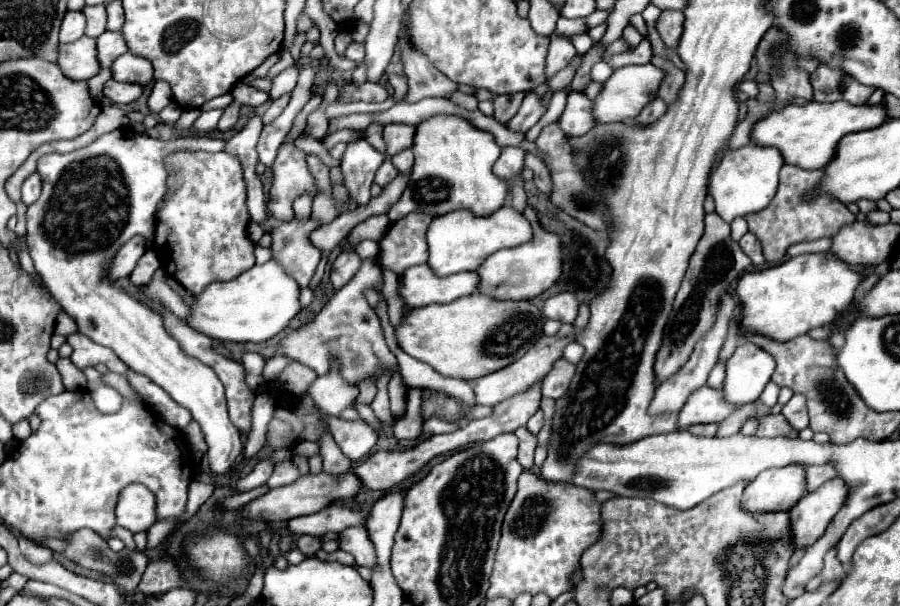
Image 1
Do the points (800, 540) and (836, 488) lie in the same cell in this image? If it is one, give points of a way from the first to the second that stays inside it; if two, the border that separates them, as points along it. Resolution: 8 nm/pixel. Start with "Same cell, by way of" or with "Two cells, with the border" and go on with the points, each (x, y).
Same cell, by way of (808, 510)

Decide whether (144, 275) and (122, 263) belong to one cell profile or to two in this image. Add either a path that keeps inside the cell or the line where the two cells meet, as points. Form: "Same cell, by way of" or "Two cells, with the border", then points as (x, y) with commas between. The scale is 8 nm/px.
Two cells, with the border (127, 278), (131, 275), (131, 272), (133, 272), (133, 270), (137, 267), (137, 264), (139, 263), (141, 256), (146, 252), (146, 249)

